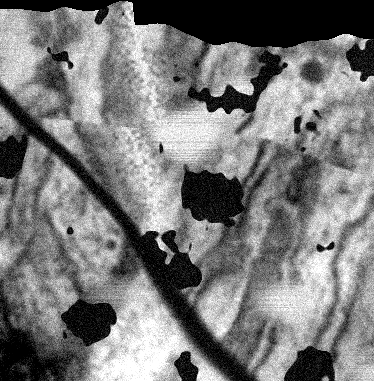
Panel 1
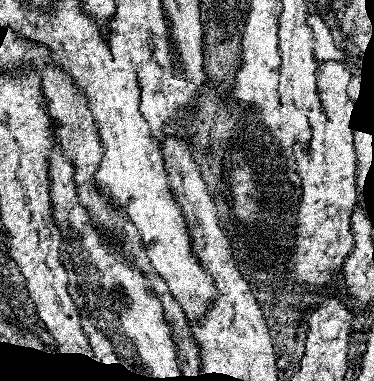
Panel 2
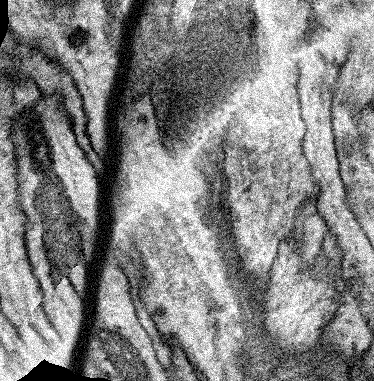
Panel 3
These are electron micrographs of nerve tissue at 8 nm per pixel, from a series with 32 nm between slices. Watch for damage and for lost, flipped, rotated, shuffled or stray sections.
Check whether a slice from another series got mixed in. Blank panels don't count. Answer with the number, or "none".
none

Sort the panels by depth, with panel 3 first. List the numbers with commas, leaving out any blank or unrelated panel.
3, 1, 2

